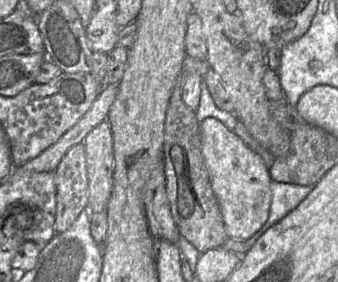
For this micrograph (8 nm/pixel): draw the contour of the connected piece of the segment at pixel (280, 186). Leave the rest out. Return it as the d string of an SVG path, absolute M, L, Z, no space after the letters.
M271 182L272 199L267 222L251 238L245 241L248 251L273 225L293 211L312 191L313 186Z

